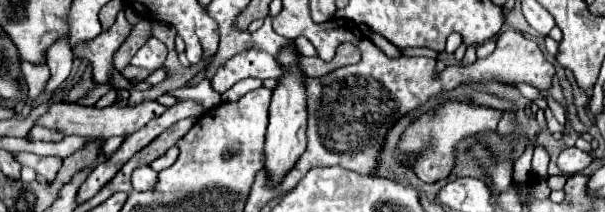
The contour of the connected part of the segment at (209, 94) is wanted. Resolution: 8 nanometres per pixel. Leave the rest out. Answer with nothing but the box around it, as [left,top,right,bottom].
[169,78,221,110]

